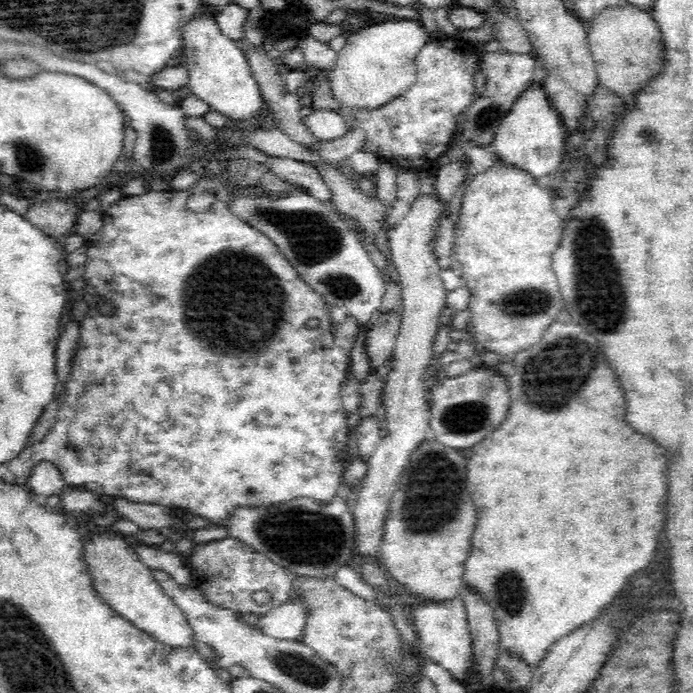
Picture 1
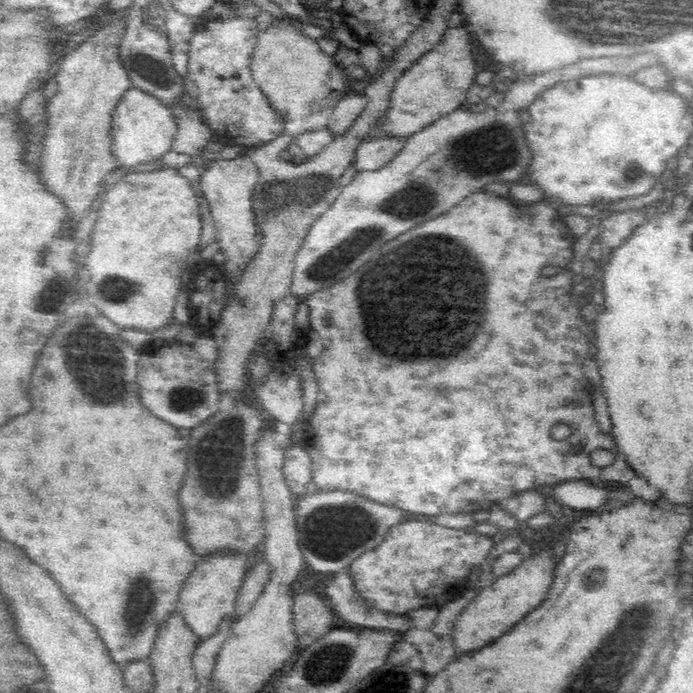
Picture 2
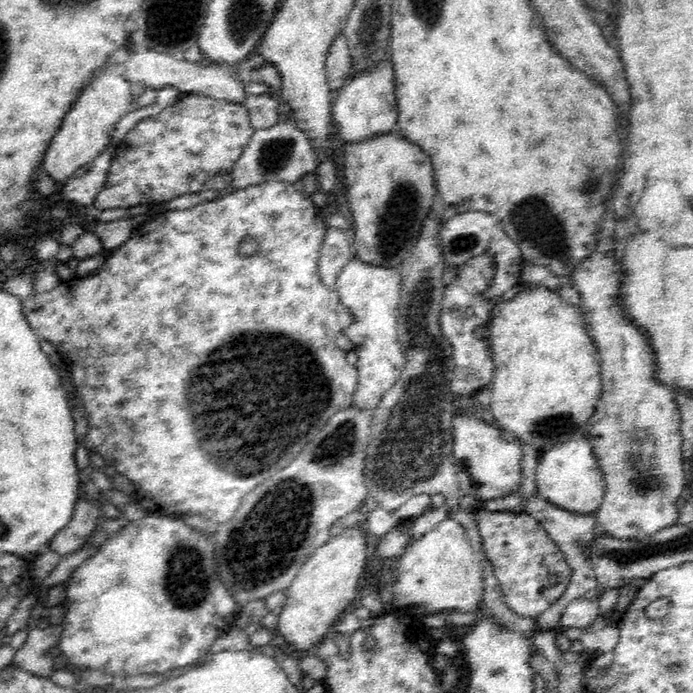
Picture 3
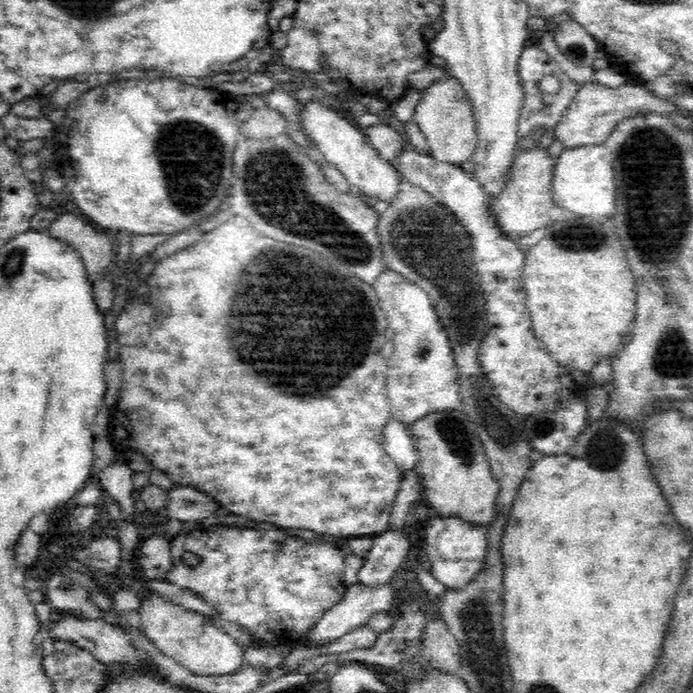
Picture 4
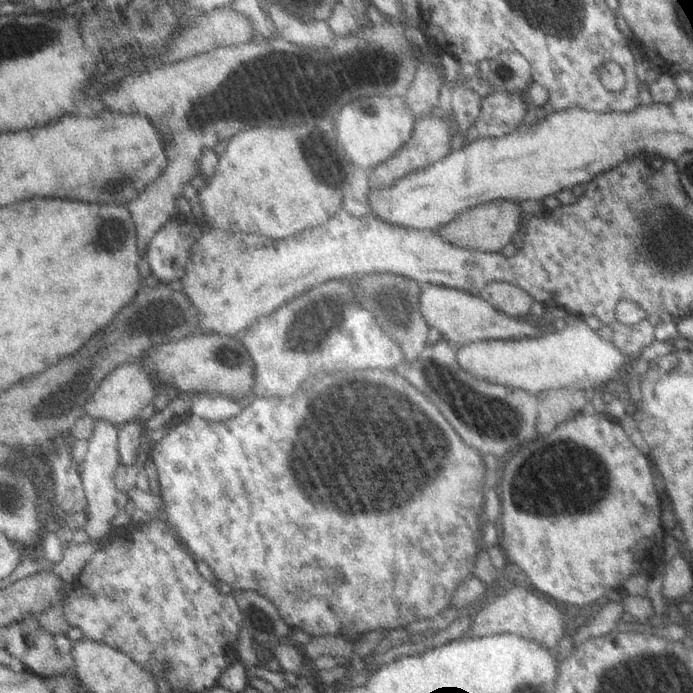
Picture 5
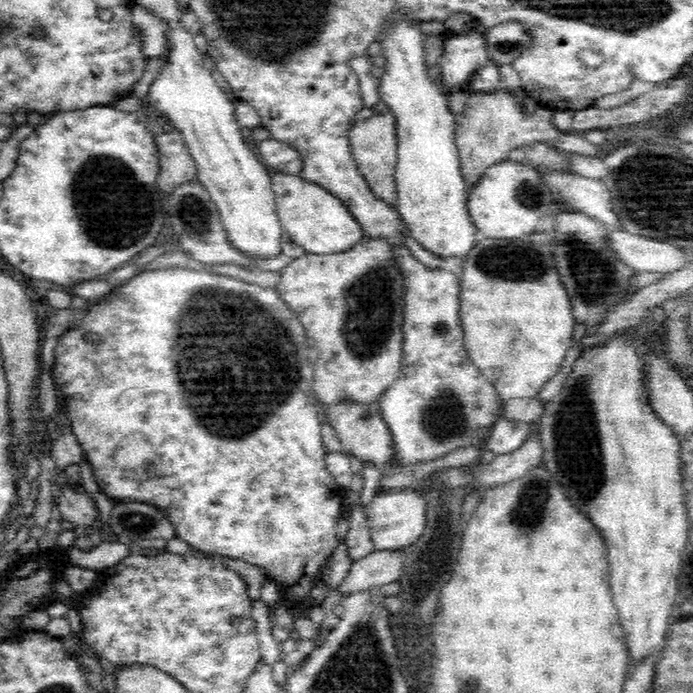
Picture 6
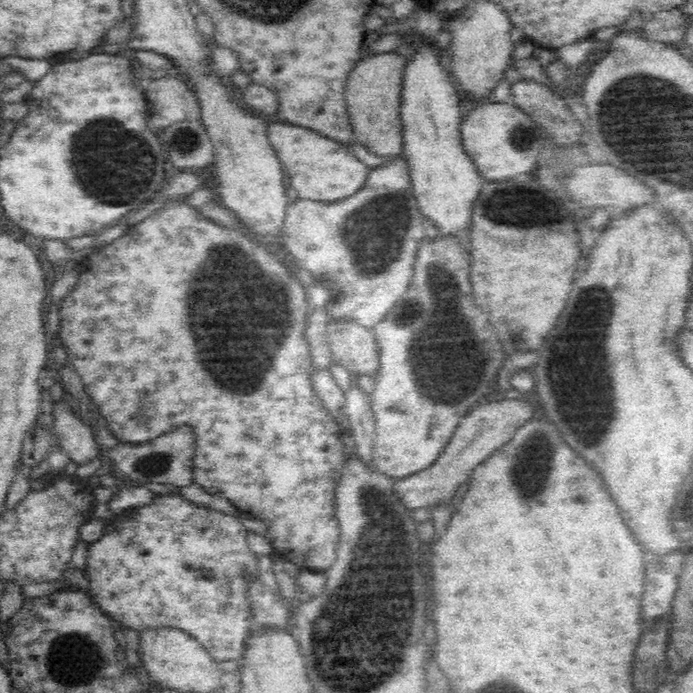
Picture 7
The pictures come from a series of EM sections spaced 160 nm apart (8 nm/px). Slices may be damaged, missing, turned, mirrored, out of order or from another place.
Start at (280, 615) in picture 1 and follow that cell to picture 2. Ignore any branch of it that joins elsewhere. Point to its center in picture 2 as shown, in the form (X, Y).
(350, 609)

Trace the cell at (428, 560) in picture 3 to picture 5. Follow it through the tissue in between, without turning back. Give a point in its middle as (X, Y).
(489, 226)

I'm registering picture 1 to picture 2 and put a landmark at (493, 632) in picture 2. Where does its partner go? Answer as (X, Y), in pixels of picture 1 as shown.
(160, 641)

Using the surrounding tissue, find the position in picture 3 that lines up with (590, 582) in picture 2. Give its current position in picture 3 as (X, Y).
(8, 191)

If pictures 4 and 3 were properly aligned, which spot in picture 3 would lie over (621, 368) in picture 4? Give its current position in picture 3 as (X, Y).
(567, 279)

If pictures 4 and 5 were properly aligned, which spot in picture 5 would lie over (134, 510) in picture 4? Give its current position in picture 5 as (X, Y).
(278, 678)

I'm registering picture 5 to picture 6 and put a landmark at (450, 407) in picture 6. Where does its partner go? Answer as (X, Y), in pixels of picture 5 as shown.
(212, 277)

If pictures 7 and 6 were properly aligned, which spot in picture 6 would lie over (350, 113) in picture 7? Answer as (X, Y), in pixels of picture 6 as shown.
(356, 173)

